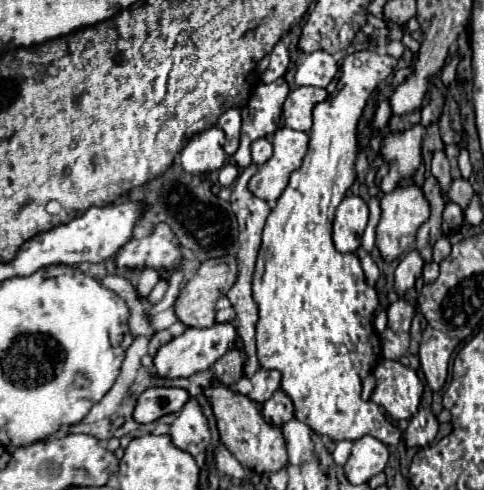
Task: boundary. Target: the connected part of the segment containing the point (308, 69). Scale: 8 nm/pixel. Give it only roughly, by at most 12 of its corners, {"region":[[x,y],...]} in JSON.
{"region":[[317,50],[297,68],[297,86],[325,88],[337,74],[329,52]]}

